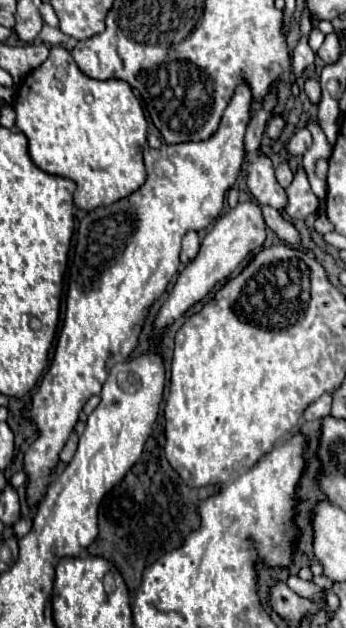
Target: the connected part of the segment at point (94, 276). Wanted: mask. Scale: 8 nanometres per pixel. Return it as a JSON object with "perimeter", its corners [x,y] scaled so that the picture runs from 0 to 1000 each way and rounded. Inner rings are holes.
{"perimeter":[[[705,129],[682,139],[613,218],[566,228],[474,228],[462,250],[497,260],[503,275],[491,282],[457,279],[451,237],[422,234],[422,291],[364,317],[249,339],[231,352],[231,381],[220,381],[214,416],[202,419],[185,518],[150,581],[75,654],[75,664],[116,683],[116,696],[69,725],[87,760],[87,804],[110,801],[133,785],[145,769],[139,756],[162,744],[168,721],[214,686],[243,642],[266,629],[289,629],[324,581],[364,575],[393,556],[428,489],[474,467],[514,432],[526,377],[549,365],[595,365],[642,339],[647,311],[676,295],[705,260],[705,215],[728,183],[728,164],[728,142]]]}

